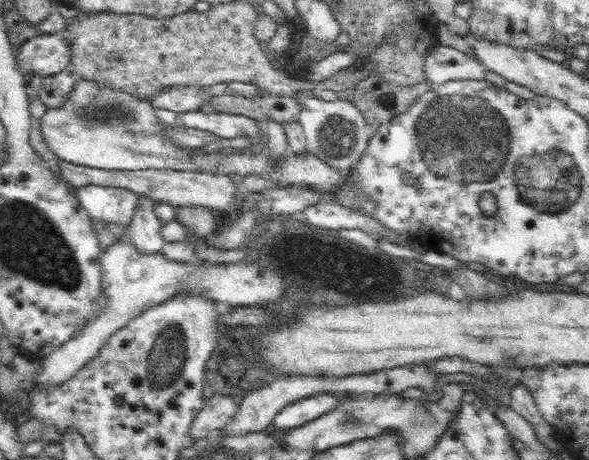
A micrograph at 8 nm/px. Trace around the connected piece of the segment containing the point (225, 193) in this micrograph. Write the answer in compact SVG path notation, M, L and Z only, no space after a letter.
M60 162L61 172L67 178L71 187L76 189L95 187L112 187L136 192L140 197L149 200L163 201L181 208L199 207L218 212L220 210L234 210L232 198L237 192L235 185L229 177L221 174L192 174L192 172L173 172L172 170L139 170L127 172L123 170L105 170L75 166L67 162Z

